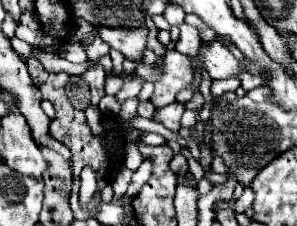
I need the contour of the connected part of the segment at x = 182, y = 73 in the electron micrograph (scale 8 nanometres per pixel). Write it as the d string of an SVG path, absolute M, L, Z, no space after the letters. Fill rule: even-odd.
M176 49L168 51L164 61L166 61L164 75L154 83L154 93L151 97L151 101L157 109L176 101L176 95L182 89L188 89L194 79L188 57L180 55Z

